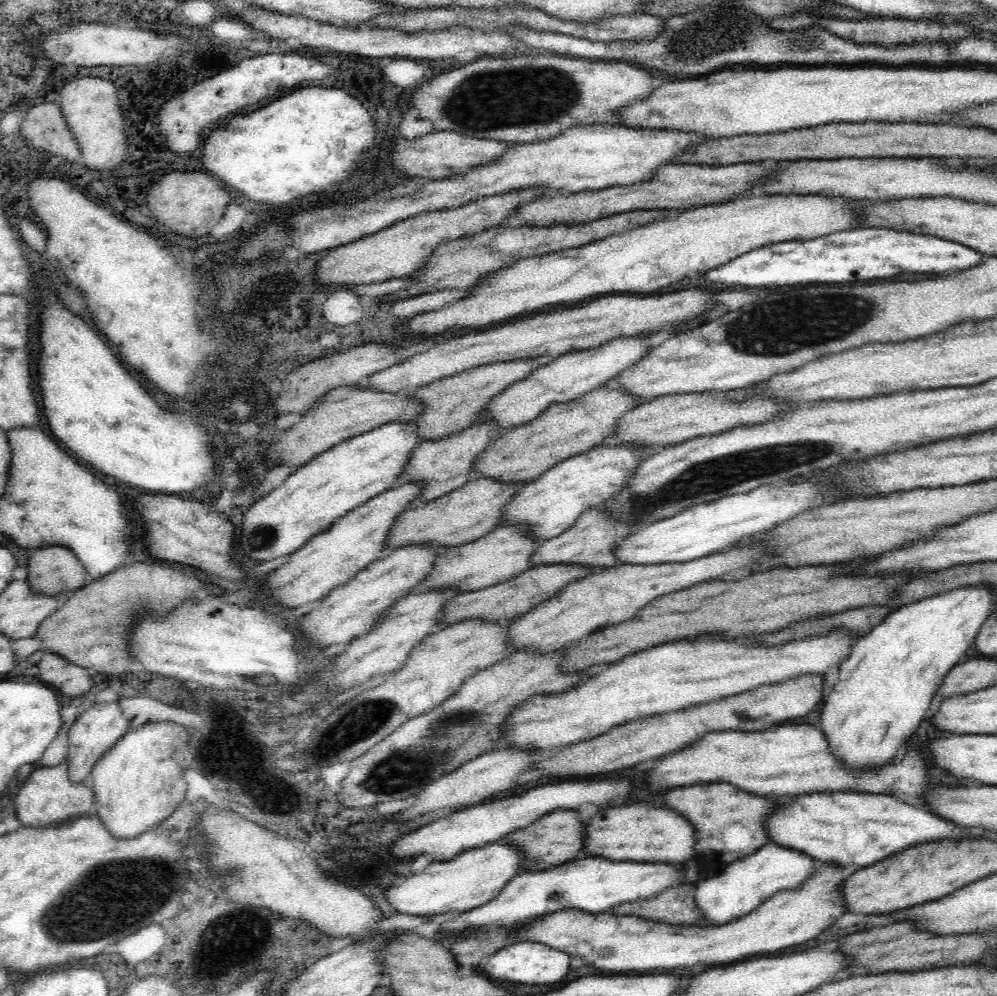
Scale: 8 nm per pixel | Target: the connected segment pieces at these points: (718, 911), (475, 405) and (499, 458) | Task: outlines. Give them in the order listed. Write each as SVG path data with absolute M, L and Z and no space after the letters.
M770 842L756 852L705 873L695 886L695 901L709 926L748 916L778 892L794 892L816 874L816 860L790 847Z
M536 358L498 361L472 367L457 375L417 388L410 395L420 399L426 405L426 410L416 418L416 421L412 422L418 424L422 440L437 439L450 433L460 432L467 426L475 424L498 394L502 394L511 384L524 380L537 368Z
M610 383L587 392L576 400L552 403L528 424L504 429L478 456L476 474L478 477L490 477L504 482L536 480L554 464L606 444L618 430L616 424L622 416L640 404L641 400L636 395Z

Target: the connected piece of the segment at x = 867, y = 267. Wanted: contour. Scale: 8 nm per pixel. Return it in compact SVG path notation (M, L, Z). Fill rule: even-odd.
M874 227L818 237L818 240L790 240L767 244L749 250L718 268L703 272L704 279L724 286L788 286L788 284L820 284L820 282L852 282L890 278L900 272L932 274L950 268L966 270L976 266L981 253L964 244L934 236L908 234L898 229Z

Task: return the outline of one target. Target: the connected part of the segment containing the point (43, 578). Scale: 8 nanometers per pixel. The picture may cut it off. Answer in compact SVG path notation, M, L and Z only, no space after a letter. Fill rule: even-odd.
M46 545L32 550L28 562L33 592L58 595L73 593L89 581L78 557L64 545Z

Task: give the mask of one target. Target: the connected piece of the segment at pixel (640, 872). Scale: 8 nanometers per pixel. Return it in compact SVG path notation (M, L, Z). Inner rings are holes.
M592 855L590 856L584 856L584 858L580 858L580 856L570 859L569 861L563 862L562 864L553 865L552 867L548 867L539 871L524 871L522 870L520 873L518 873L504 888L502 888L502 892L494 900L490 900L490 902L487 902L486 904L482 904L482 906L479 906L478 908L473 908L468 913L464 913L459 918L454 920L449 920L445 922L443 925L440 925L439 929L442 929L442 931L459 931L460 929L463 929L464 927L469 927L470 925L476 925L480 929L480 932L478 934L472 934L472 936L468 936L468 938L464 938L464 940L458 940L458 942L450 942L450 944L446 944L448 948L450 948L450 953L452 955L456 954L456 961L460 963L460 966L462 966L465 970L468 969L479 969L480 964L482 960L484 960L489 954L492 954L493 952L496 952L502 948L506 944L510 944L512 941L518 941L518 940L511 940L509 936L507 936L507 928L509 924L520 922L525 923L526 921L529 921L530 919L533 919L537 916L545 915L549 912L554 912L557 910L562 910L565 908L575 908L580 909L586 912L591 912L592 914L596 914L599 912L606 912L606 910L610 910L610 908L614 908L614 906L618 906L620 904L624 904L624 902L632 902L634 900L650 900L650 898L656 898L656 896L660 896L664 890L668 890L668 888L674 888L678 886L682 886L685 883L686 880L686 870L682 868L683 865L680 864L650 864L650 862L614 862L614 860L608 860L608 858L602 858L600 855Z

